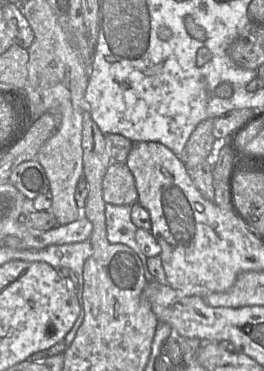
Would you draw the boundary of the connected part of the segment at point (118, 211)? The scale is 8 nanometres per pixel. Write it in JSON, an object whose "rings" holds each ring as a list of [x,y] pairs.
{"rings":[[[106,203],[105,217],[109,242],[113,244],[125,244],[133,249],[141,259],[147,282],[154,281],[155,278],[148,268],[148,258],[136,242],[136,231],[138,228],[131,220],[131,205],[113,205]]]}

